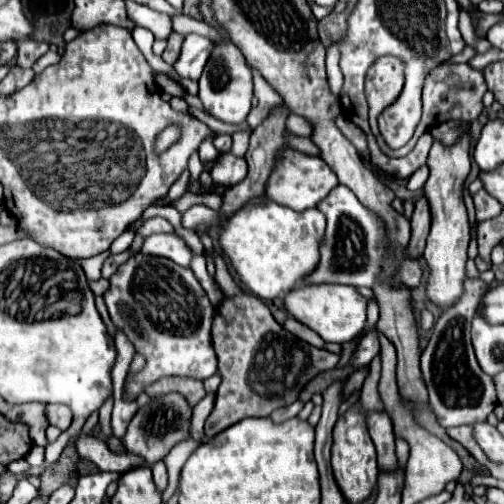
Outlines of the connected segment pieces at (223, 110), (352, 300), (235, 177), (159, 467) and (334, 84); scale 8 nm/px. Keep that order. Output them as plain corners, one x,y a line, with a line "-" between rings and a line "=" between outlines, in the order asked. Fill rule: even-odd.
221,30
225,36
223,46
215,46
213,54
199,78
199,100
211,116
215,116
221,122
227,124
241,124
245,122
249,110
251,110
251,98
253,98
253,80
251,80
251,70
245,64
245,58
237,46
233,46
227,38
227,34
=
297,286
285,296
287,312
315,330
325,342
351,342
357,338
367,322
367,298
353,286
=
219,154
213,168
211,168
211,178
217,186
231,188
237,182
241,182
247,174
247,162
245,158
237,158
233,154
=
157,462
157,464
153,464
151,470
153,470
153,482
155,482
157,490
165,492
165,488
167,488
167,470
165,470
165,464
=
329,46
329,52
327,52
327,80
329,80
331,92
339,96
343,88
343,74
339,70
339,48
335,46

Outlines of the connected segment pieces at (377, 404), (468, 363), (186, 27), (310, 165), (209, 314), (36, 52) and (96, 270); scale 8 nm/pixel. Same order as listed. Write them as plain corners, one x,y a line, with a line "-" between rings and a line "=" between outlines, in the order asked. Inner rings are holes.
375,356
371,362
371,374
363,384
361,390
361,408
363,410
383,410
383,402
377,392
377,382
379,382
379,372
381,372
381,358
=
469,278
469,282
465,282
465,294
461,296
461,302
457,302
453,310
445,310
445,314
441,314
433,326
427,348
421,354
421,374
429,392
429,406
443,428
485,420
497,402
493,380
477,364
469,334
475,308
487,290
487,282
481,278
=
171,16
171,20
173,20
173,30
183,34
183,36
189,32
199,32
199,34
211,38
213,42
221,42
221,36
209,24
205,24
201,20
195,20
189,16
=
287,148
273,170
273,178
269,178
267,198
275,200
277,204
283,204
287,208
301,212
307,208
315,208
337,184
339,184
337,174
321,158
307,156
307,154
301,154
297,150
=
139,252
137,258
125,262
109,282
111,286
103,296
109,316
113,324
127,334
135,350
147,358
145,368
129,378
127,400
135,400
135,396
143,392
145,382
155,382
155,378
187,376
205,380
217,372
217,356
211,346
215,308
191,268
=
25,40
19,44
19,50
17,50
17,66
21,68
31,68
45,52
49,50
49,46
45,42
37,42
37,40
=
105,252
105,254
99,254
99,256
87,258
87,260
79,260
89,280
99,280
99,278
101,278
101,264
103,264
103,260
105,260
107,256
109,256
109,254

